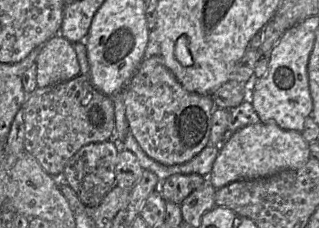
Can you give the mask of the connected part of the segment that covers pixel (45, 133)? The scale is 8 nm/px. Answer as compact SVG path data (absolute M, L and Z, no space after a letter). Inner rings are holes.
M89 77L75 78L39 88L23 104L24 150L51 176L62 173L69 160L85 145L113 138L115 111L112 98L97 90Z

